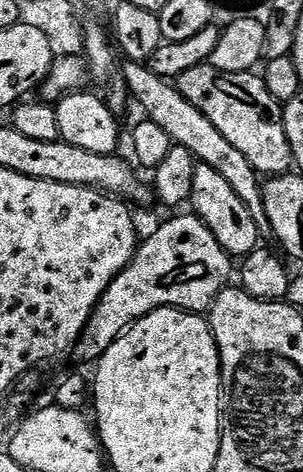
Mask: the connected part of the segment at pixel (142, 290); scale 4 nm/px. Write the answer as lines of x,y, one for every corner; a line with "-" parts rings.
186,212
180,218
171,218
168,222
163,222
147,239
138,243
137,249
131,263
114,278
109,284
109,288
100,296
99,303
91,314
83,334
76,343
73,354
74,357
92,358
98,360
102,358
111,345
134,324
137,319
144,318
147,314
152,314
154,310
161,310
164,306
172,306
174,310
190,310
192,314
203,314
210,311
215,297
221,293
228,285
227,277
232,277
233,259
226,254
217,244
213,232
200,218
196,218
194,213

